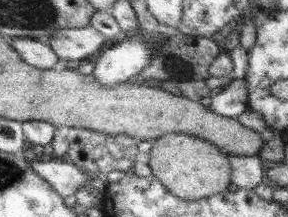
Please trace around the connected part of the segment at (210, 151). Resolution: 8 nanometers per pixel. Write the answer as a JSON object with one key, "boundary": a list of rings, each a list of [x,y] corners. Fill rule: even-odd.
{"boundary":[[[168,133],[152,142],[148,161],[153,174],[167,185],[169,191],[187,201],[222,194],[232,182],[229,154],[205,138],[185,133]]]}

